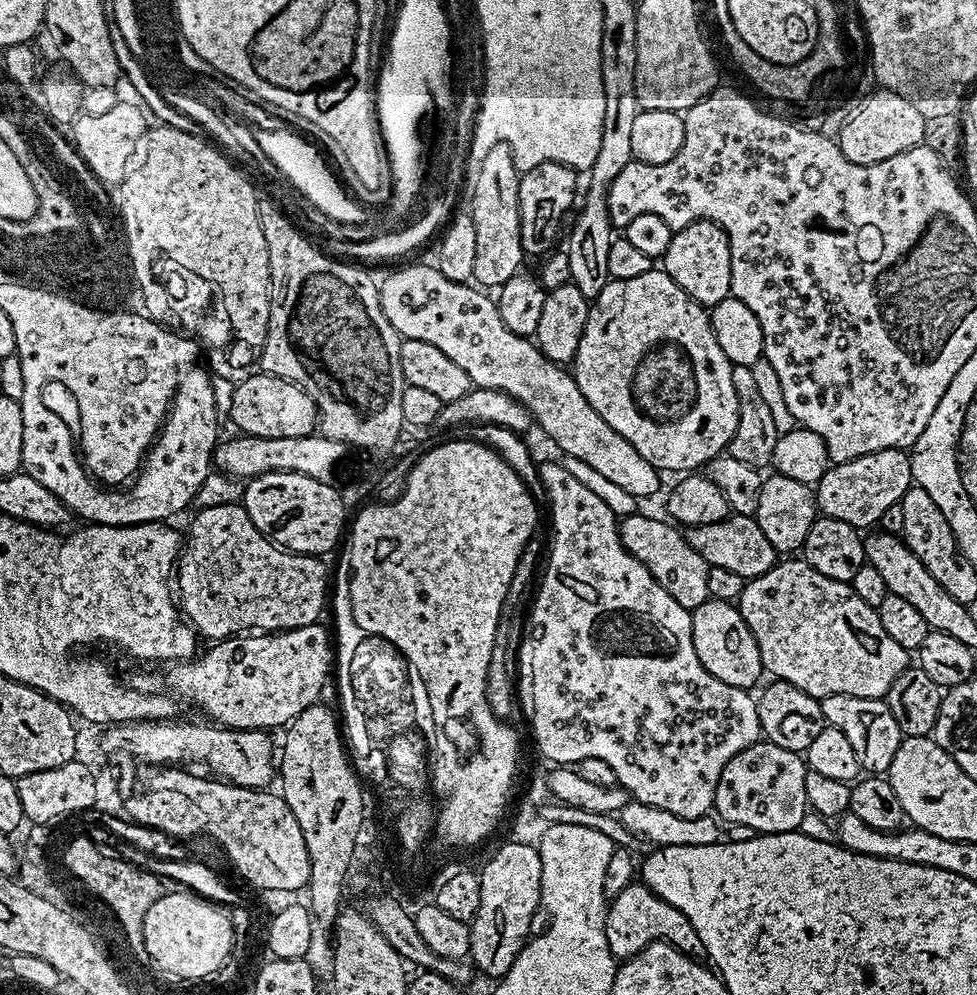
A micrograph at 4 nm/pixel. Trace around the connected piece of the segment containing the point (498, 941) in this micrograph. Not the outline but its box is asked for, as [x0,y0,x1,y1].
[470,843,542,978]

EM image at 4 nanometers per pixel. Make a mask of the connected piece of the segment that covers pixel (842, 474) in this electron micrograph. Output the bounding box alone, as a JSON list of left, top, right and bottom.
[814,448,913,530]

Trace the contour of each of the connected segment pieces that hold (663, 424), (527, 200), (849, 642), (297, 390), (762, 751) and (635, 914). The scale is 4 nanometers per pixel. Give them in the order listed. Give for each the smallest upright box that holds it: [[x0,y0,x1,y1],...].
[[574,270,738,474],[518,162,578,257],[738,558,910,700],[232,374,318,438],[714,739,810,834],[606,883,704,962]]

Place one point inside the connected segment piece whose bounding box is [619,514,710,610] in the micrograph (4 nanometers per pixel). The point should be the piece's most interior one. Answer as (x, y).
(680, 570)

